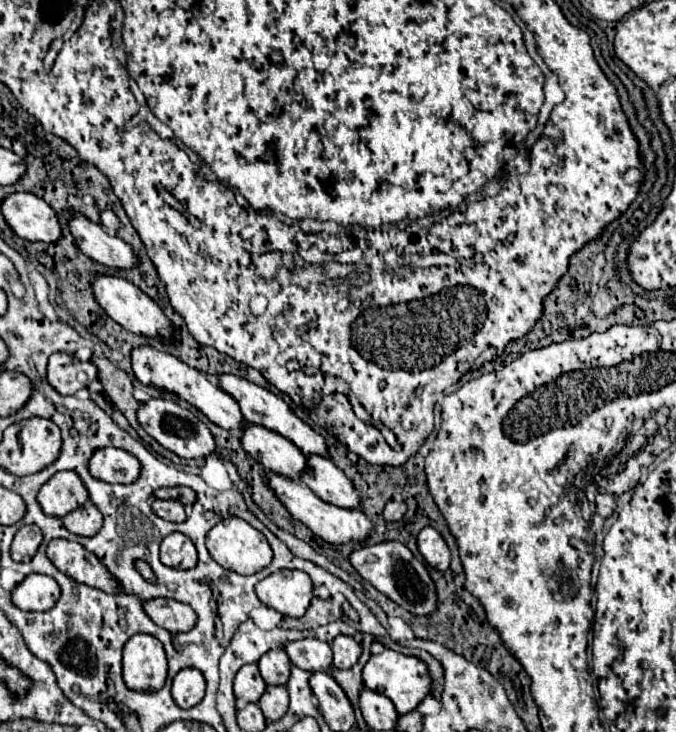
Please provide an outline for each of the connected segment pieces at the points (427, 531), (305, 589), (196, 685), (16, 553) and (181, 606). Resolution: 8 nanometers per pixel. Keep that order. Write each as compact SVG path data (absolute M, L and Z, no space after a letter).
M433 527L421 529L421 533L417 537L417 547L431 567L435 567L439 571L449 569L451 551L449 551L449 547L447 547L447 543L439 531L435 531Z
M281 569L255 585L263 605L289 615L303 617L313 599L313 581L305 571Z
M193 667L181 669L173 679L171 695L173 695L175 703L183 709L191 709L193 705L197 705L205 695L203 673L199 669L193 669Z
M23 525L13 539L11 557L15 561L23 561L23 563L31 561L33 555L37 553L41 541L43 541L43 533L41 533L41 529L37 529L37 525Z
M149 599L143 601L145 613L153 619L155 625L171 631L171 633L183 633L193 629L197 615L193 609L185 603L173 601L173 599Z

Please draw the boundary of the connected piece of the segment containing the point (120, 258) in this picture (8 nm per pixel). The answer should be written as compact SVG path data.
M75 213L69 225L73 237L77 239L77 245L93 261L111 269L133 269L141 265L139 255L133 251L133 247L123 239L103 231L99 223L91 223L87 217Z

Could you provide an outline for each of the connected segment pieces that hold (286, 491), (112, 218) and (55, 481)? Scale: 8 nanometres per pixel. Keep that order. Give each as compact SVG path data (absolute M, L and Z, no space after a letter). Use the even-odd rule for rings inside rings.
M269 473L269 487L277 493L279 501L287 507L287 511L297 521L301 521L303 525L307 525L317 537L321 537L323 541L327 541L331 545L345 545L345 543L351 543L351 541L365 541L373 533L373 521L363 511L359 511L359 509L341 509L341 507L329 505L329 503L321 501L301 481L293 481L293 479Z
M103 211L101 213L101 225L107 227L109 231L117 231L121 227L121 221L117 219L117 215L113 211Z
M75 471L55 473L39 491L37 501L47 515L65 517L89 501L89 493Z

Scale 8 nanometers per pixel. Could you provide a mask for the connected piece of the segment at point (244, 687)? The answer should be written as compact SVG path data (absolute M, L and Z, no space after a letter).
M255 663L243 665L237 675L235 675L235 697L247 701L247 703L257 703L265 691L267 683L263 681L259 667Z

